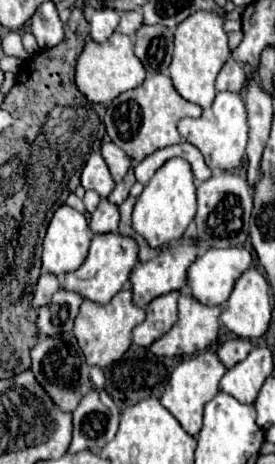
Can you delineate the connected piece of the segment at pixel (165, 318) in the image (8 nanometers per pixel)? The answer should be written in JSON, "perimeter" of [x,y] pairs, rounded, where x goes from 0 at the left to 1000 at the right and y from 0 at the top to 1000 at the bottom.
{"perimeter":[[[618,629],[545,651],[531,664],[531,690],[487,707],[487,741],[538,750],[625,707],[647,690],[647,638],[655,629]]]}

